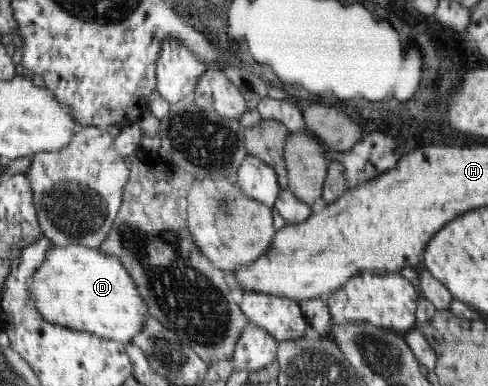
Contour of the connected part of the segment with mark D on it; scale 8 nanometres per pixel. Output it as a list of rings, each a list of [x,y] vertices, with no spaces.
[[[83,245],[56,246],[45,251],[44,259],[28,283],[33,307],[44,321],[76,331],[93,333],[100,338],[128,343],[141,332],[147,313],[146,302],[140,297],[134,280],[116,256],[106,255],[99,248]]]

